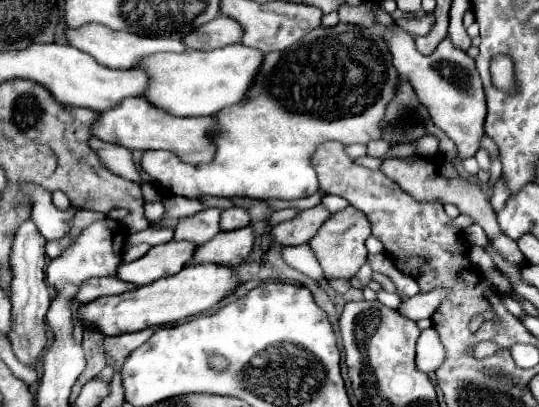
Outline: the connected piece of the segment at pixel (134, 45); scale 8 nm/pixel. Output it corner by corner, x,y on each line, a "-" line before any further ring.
86,23
78,29
66,29
64,31
68,43
88,55
92,55
98,63
102,63
104,67
134,67
138,59
152,55
152,53
160,53
160,51
176,51
182,53
186,51
182,41
174,41
174,39
148,39
148,37
140,37
140,35
132,35
126,31
112,31
104,25
98,23

